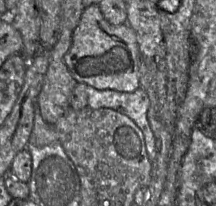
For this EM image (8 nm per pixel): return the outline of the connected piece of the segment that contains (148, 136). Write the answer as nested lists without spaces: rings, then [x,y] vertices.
[[[87,86],[88,107],[92,109],[114,109],[133,120],[141,129],[145,139],[147,154],[152,162],[156,155],[156,139],[150,127],[147,112],[150,100],[147,92],[140,86],[133,92],[99,90]]]

